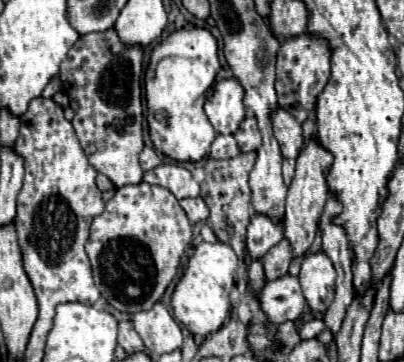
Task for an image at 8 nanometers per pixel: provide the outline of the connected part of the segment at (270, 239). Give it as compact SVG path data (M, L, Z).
M256 214L248 226L246 252L250 256L262 258L282 238L284 238L284 220L274 220L266 214Z

